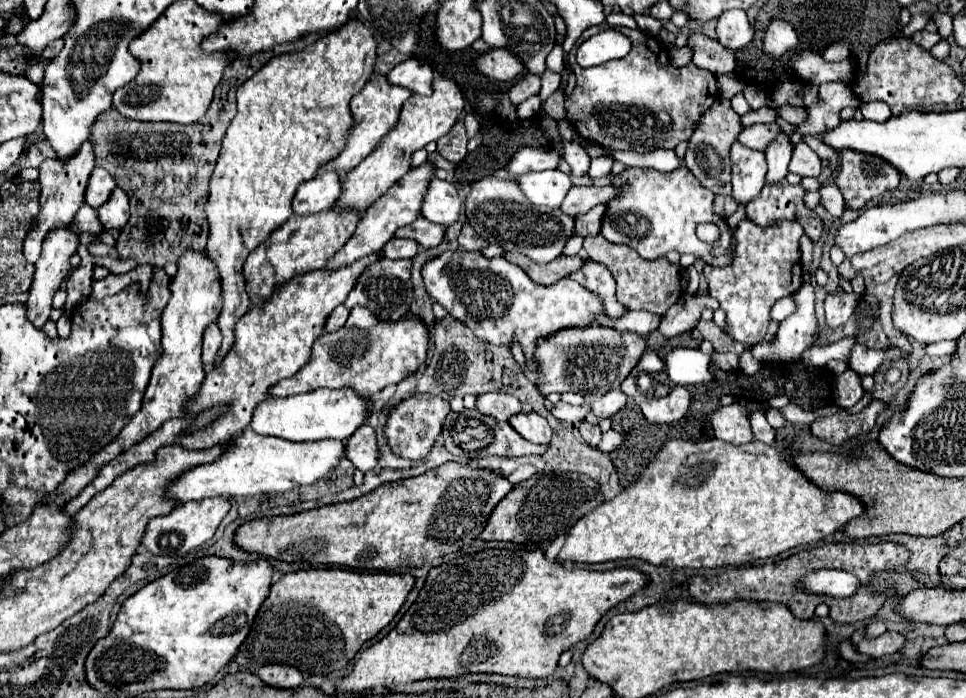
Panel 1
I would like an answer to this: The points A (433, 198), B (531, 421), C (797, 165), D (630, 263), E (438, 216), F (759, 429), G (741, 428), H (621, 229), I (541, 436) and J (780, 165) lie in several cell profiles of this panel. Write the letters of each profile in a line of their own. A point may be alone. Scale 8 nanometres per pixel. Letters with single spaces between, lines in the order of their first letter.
A E
B I
C
D
F
G
H
J

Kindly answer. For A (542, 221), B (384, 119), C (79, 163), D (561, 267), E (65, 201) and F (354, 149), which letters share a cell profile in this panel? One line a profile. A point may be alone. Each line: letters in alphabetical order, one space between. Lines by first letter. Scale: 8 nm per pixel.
A
B F
C E
D

